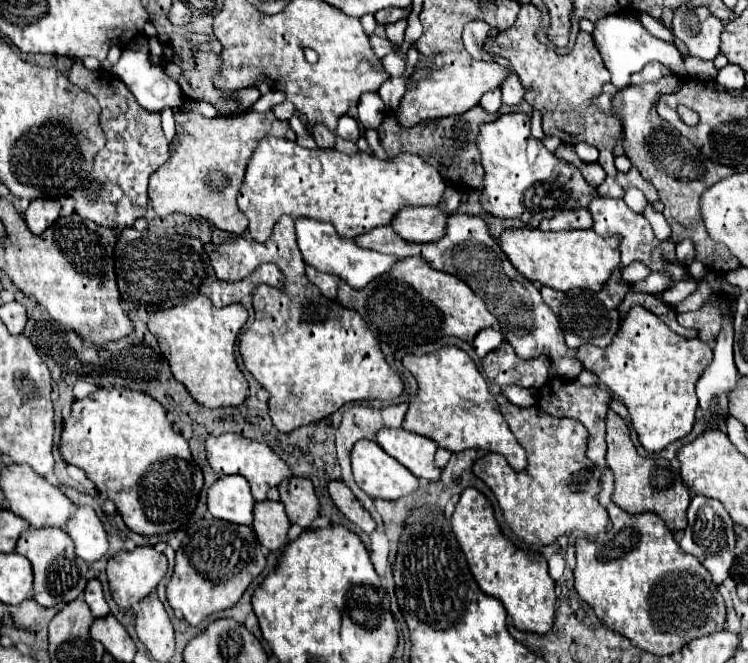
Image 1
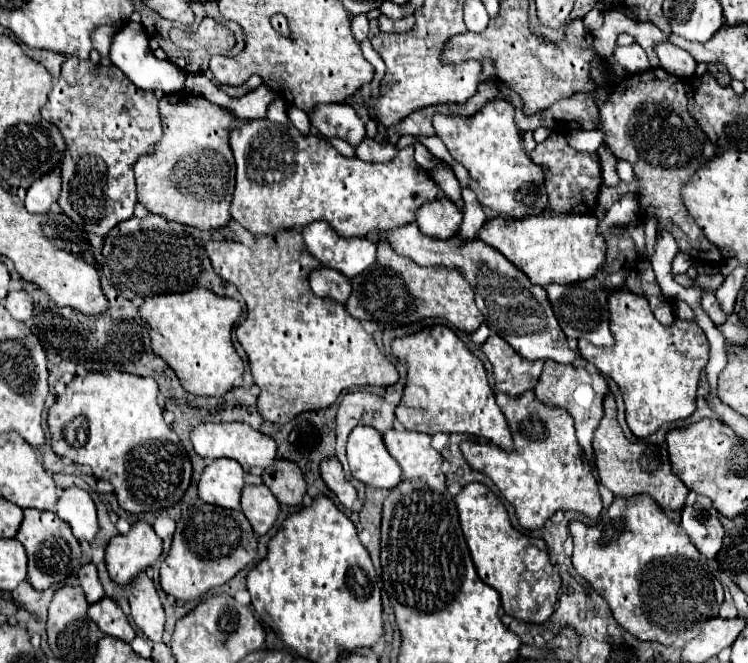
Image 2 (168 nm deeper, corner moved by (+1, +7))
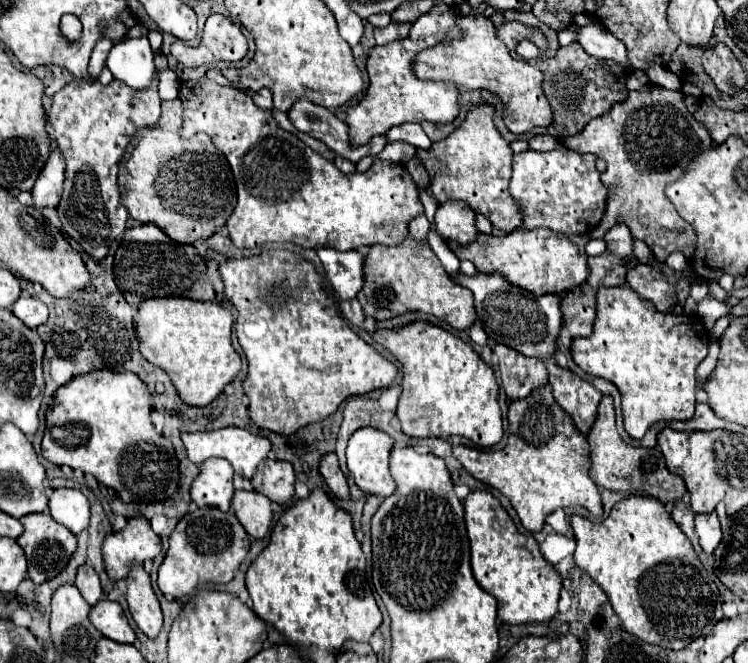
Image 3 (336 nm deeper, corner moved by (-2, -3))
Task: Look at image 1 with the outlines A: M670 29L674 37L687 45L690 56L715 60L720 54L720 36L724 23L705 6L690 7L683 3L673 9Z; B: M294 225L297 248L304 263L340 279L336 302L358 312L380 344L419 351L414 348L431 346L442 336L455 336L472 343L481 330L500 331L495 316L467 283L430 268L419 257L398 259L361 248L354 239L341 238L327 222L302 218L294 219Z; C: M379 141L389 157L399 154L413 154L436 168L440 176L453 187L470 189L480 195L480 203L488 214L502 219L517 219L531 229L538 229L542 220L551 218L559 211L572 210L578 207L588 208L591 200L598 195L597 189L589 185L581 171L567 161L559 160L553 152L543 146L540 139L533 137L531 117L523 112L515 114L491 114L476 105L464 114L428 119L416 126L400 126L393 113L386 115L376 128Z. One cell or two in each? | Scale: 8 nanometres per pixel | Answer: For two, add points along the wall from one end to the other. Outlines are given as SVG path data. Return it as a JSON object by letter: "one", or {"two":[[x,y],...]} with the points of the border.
{"A":"one","B":{"two":[[398,259],[387,271],[376,276],[362,287],[355,288],[346,281],[340,280]]},"C":{"two":[[500,115],[484,122],[475,138],[483,169],[479,193]]}}

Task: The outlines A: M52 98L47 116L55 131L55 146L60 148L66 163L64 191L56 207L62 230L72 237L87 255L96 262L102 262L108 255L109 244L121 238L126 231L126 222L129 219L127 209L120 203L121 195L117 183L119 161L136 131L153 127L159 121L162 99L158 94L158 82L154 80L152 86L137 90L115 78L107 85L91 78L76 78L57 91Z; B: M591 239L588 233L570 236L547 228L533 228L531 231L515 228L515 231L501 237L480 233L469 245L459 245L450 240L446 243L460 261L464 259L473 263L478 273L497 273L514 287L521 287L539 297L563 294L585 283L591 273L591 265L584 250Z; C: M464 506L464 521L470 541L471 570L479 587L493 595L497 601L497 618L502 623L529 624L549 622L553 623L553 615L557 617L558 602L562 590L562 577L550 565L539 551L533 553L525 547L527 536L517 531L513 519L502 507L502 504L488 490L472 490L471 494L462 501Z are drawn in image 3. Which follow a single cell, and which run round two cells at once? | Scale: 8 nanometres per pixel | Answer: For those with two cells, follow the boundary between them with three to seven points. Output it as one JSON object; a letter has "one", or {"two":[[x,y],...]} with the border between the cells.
{"A":"one","B":"one","C":"one"}

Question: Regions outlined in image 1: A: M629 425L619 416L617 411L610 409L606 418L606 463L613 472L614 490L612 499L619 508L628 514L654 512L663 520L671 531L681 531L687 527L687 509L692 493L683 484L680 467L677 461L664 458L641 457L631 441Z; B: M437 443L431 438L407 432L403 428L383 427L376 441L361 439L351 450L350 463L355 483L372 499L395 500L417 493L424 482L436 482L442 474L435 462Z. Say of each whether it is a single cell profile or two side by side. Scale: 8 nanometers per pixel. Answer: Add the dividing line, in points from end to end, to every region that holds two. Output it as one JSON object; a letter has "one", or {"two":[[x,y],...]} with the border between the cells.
{"A":"one","B":{"two":[[376,441],[385,452],[394,457],[423,482]]}}

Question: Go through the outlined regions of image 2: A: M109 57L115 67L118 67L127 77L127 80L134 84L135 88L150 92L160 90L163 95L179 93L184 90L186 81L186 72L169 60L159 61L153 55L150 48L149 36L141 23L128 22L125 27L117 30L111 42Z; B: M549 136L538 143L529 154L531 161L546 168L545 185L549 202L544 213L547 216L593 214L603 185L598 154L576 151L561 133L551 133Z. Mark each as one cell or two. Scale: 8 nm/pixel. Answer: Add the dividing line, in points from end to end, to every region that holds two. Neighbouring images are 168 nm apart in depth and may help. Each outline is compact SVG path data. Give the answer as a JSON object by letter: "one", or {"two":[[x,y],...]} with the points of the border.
{"A":"one","B":"one"}

